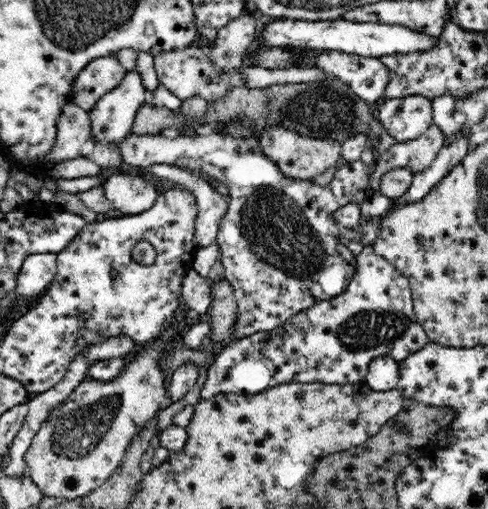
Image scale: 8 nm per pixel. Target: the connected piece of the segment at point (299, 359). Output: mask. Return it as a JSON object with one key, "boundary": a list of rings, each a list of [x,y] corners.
{"boundary":[[[365,246],[357,255],[356,272],[343,293],[303,309],[273,331],[257,332],[224,345],[209,364],[200,395],[209,398],[218,393],[256,394],[289,382],[353,384],[364,379],[373,359],[392,357],[401,361],[429,342],[428,335],[415,319],[409,280],[383,257],[376,255],[371,246]]]}

